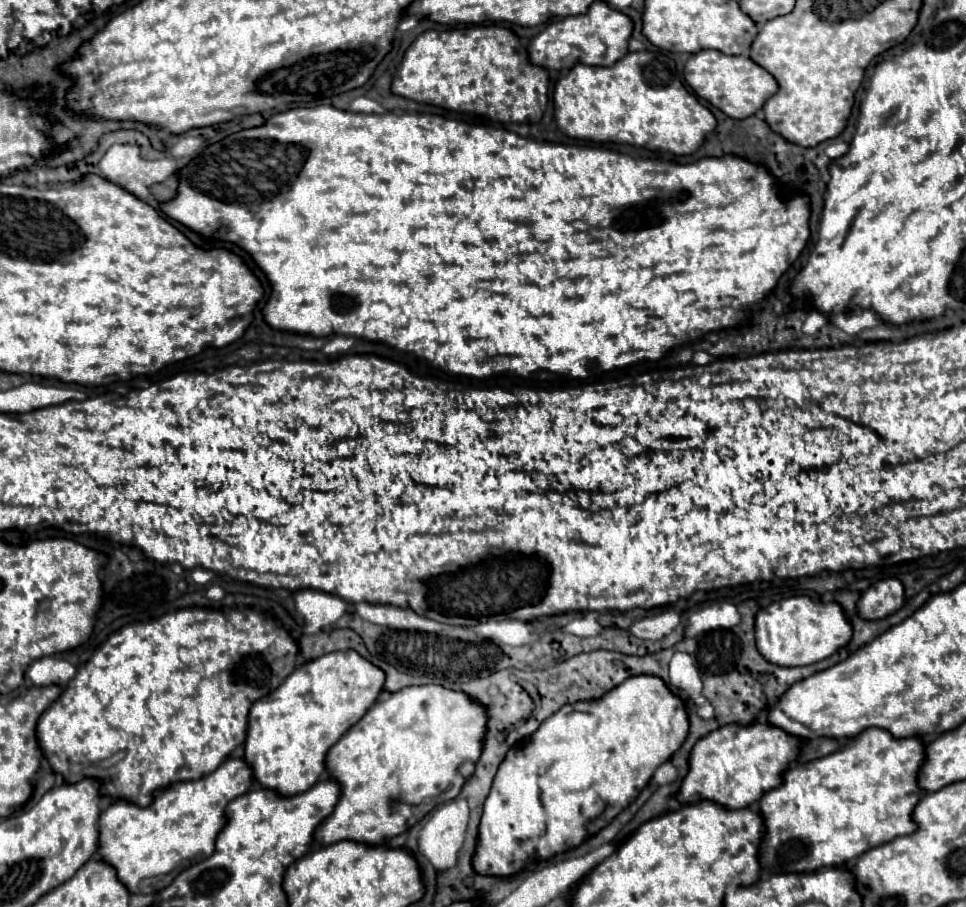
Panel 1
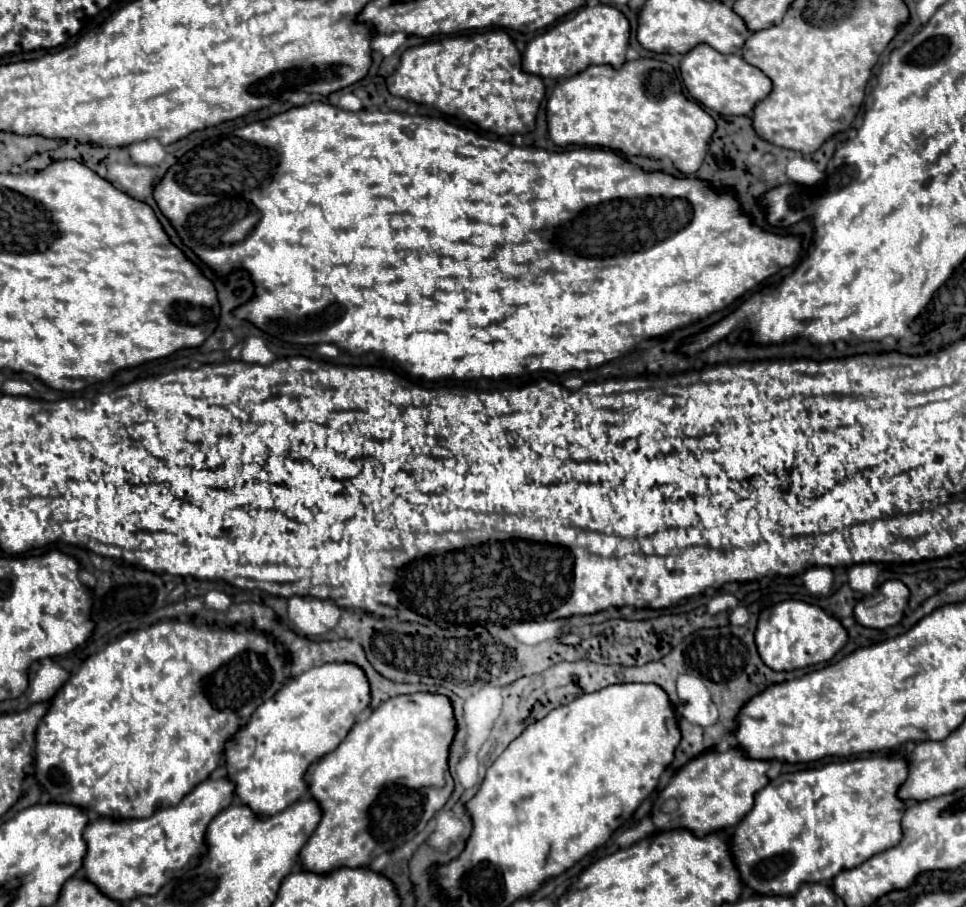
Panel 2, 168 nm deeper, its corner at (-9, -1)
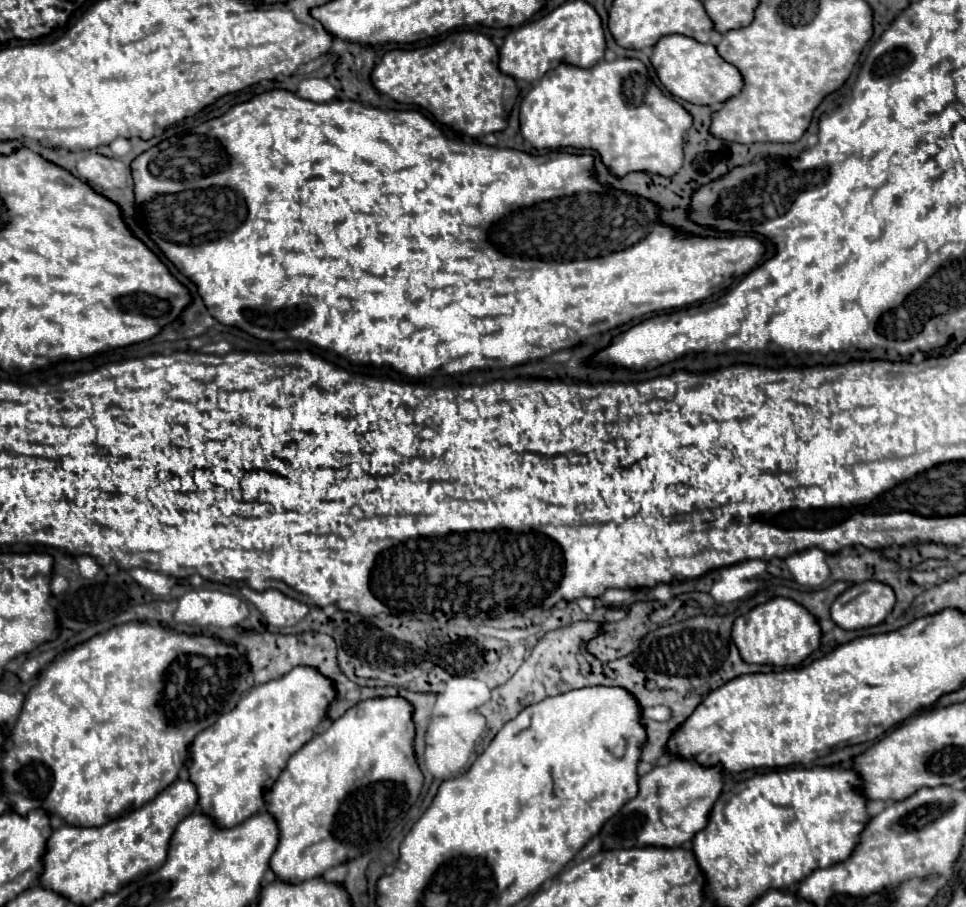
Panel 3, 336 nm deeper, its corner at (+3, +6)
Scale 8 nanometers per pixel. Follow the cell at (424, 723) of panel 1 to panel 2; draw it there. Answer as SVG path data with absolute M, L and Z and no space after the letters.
M432 693L398 695L374 709L368 719L356 723L346 739L334 751L314 761L304 775L310 797L318 801L322 809L322 819L300 851L302 869L328 875L340 867L366 867L378 855L402 847L420 833L434 813L444 807L454 789L446 763L454 733L456 721L448 697Z

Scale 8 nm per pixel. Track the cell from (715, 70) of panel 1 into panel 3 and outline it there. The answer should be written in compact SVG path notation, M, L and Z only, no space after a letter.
M682 34L664 36L662 40L658 40L652 54L652 66L656 68L660 82L666 86L666 90L670 90L674 98L692 104L706 104L706 106L724 104L732 96L738 96L744 86L740 70L734 64L726 62L718 54L714 44L700 44L694 38Z

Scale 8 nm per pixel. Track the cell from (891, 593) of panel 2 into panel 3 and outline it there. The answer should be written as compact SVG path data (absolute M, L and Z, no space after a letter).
M878 580L850 586L832 604L832 620L844 630L858 630L884 622L894 608L894 590Z

